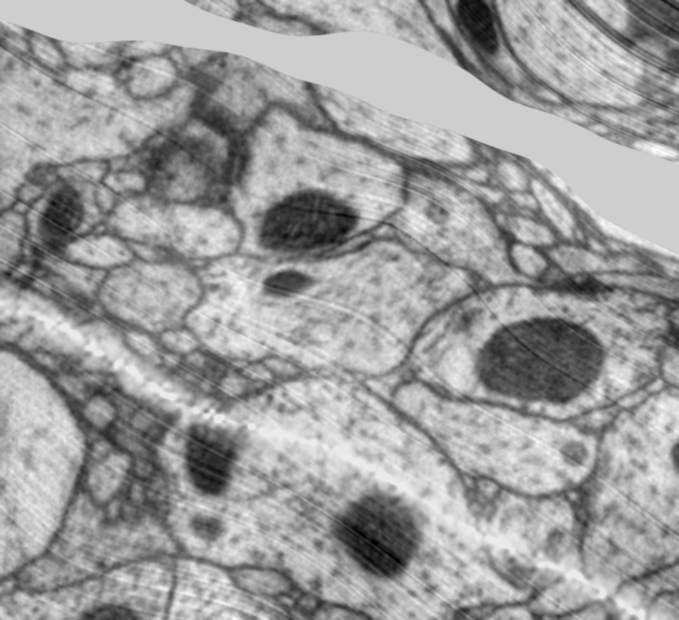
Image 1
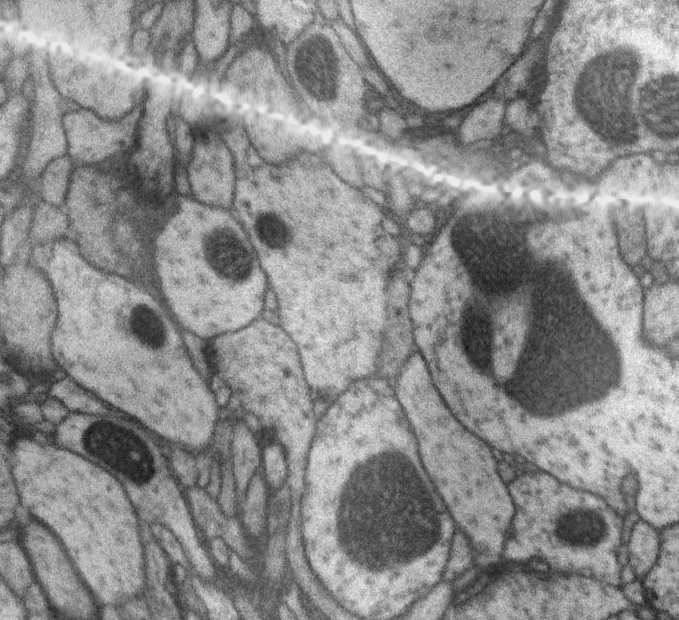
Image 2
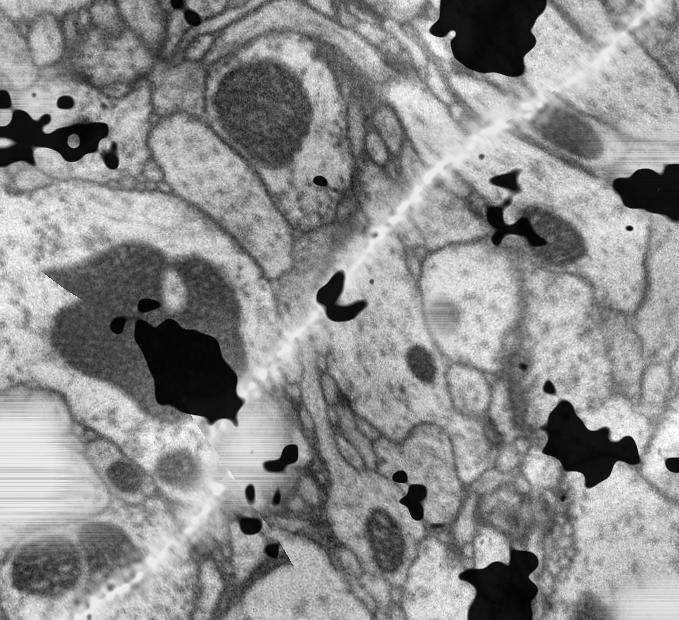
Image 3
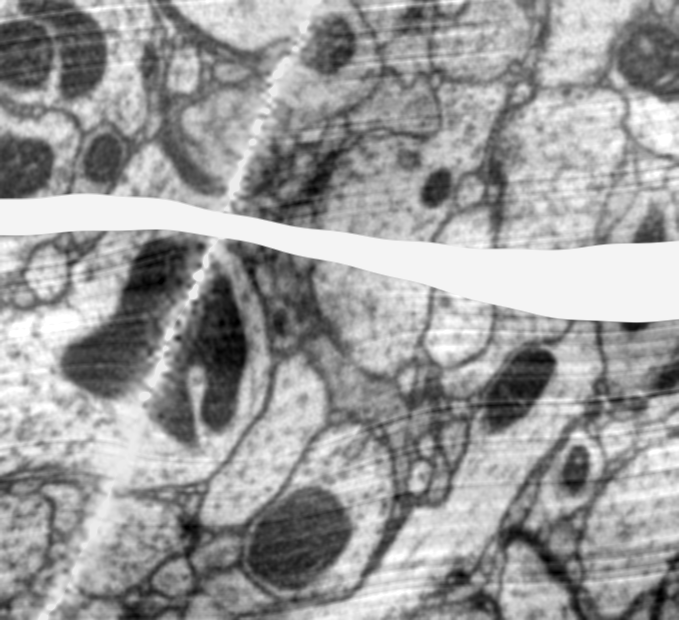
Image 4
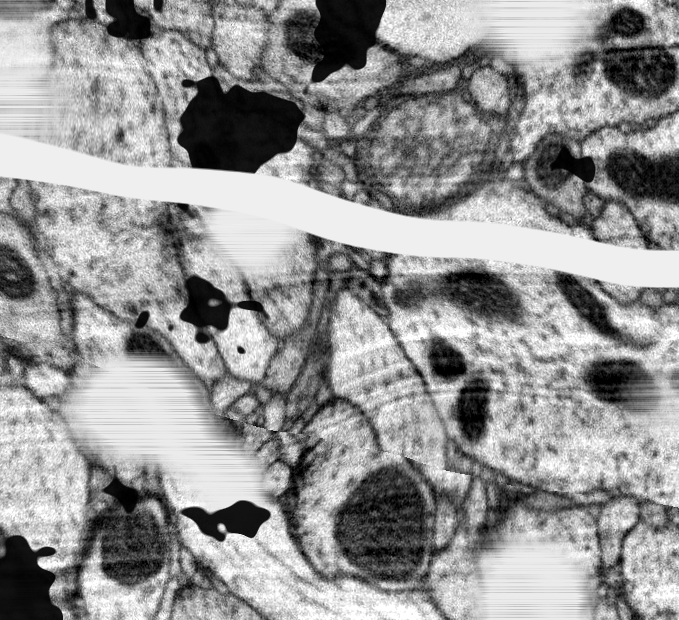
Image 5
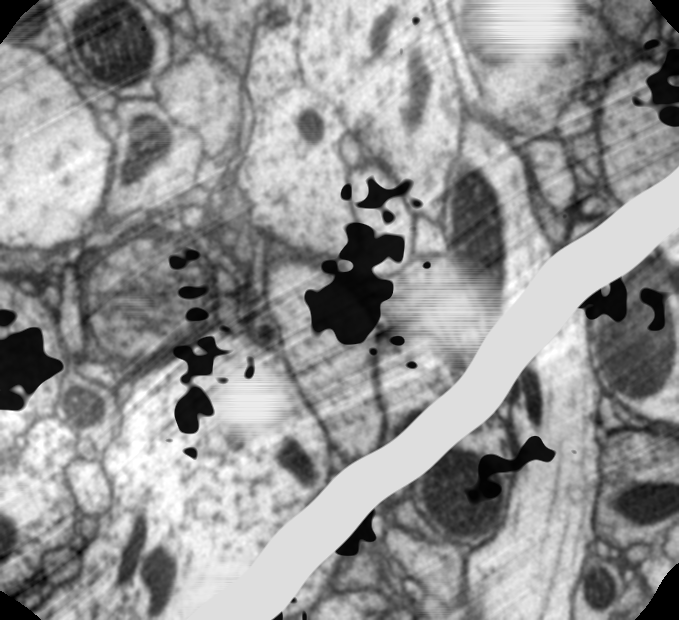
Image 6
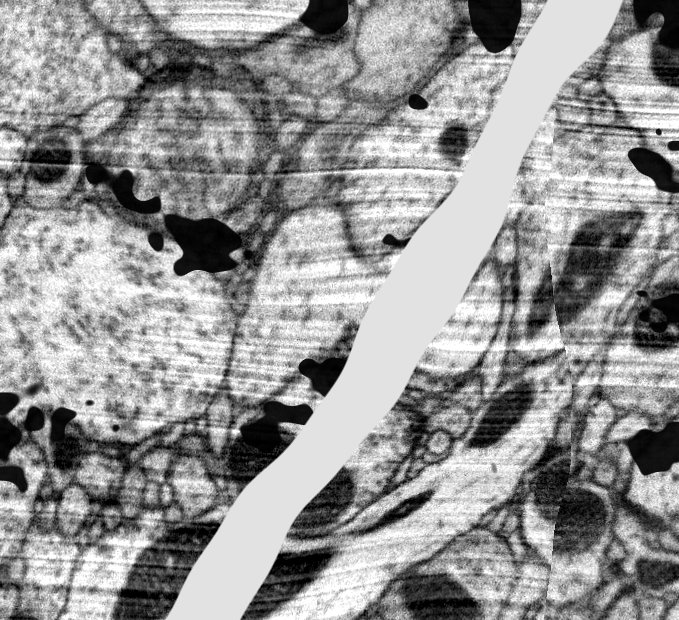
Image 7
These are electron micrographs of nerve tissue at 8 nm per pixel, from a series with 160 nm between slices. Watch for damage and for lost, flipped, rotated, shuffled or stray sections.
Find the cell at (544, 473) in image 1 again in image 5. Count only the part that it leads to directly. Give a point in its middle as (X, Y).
(365, 357)

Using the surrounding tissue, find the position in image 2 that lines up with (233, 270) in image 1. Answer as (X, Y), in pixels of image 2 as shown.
(253, 197)

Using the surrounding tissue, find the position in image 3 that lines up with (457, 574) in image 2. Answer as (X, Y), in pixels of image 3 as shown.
(193, 57)

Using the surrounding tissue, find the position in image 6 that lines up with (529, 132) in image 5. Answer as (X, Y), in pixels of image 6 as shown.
(76, 363)

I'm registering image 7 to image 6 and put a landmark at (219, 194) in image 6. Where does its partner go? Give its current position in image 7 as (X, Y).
(332, 127)

